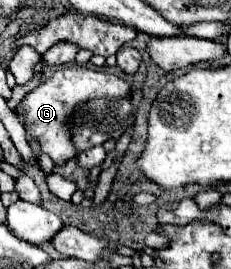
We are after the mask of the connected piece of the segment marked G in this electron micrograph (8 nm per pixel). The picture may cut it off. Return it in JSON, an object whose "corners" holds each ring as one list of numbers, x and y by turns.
{"corners":[[69,65,69,67,59,67,51,79,41,83,35,91,27,93,21,105,17,107,17,113,21,115,21,121,27,127,27,131,33,133,33,137,41,145,43,153,47,153,55,161,55,165,63,165,65,161,69,161,69,157,75,155,67,125,71,113,89,99,97,99,97,97,115,99,127,95,129,95,129,83,123,81,121,77,105,71,87,69,81,65]]}

